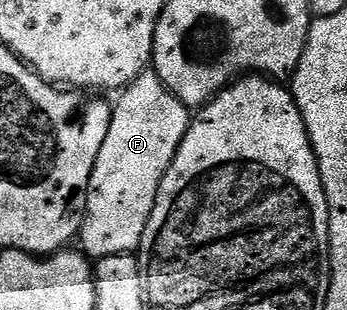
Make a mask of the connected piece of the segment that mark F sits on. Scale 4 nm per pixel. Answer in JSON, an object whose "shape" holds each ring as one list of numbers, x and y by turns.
{"shape":[[145,71,135,77,119,97,120,102,115,102,112,110,110,131,98,151,98,159,92,168,92,178,88,180,86,208,82,213,78,234,78,241,84,244,83,252,92,259,132,255,137,252,136,248,141,248,160,184,166,171,172,166,172,160,176,158,190,124,189,106,183,105,154,71]]}

